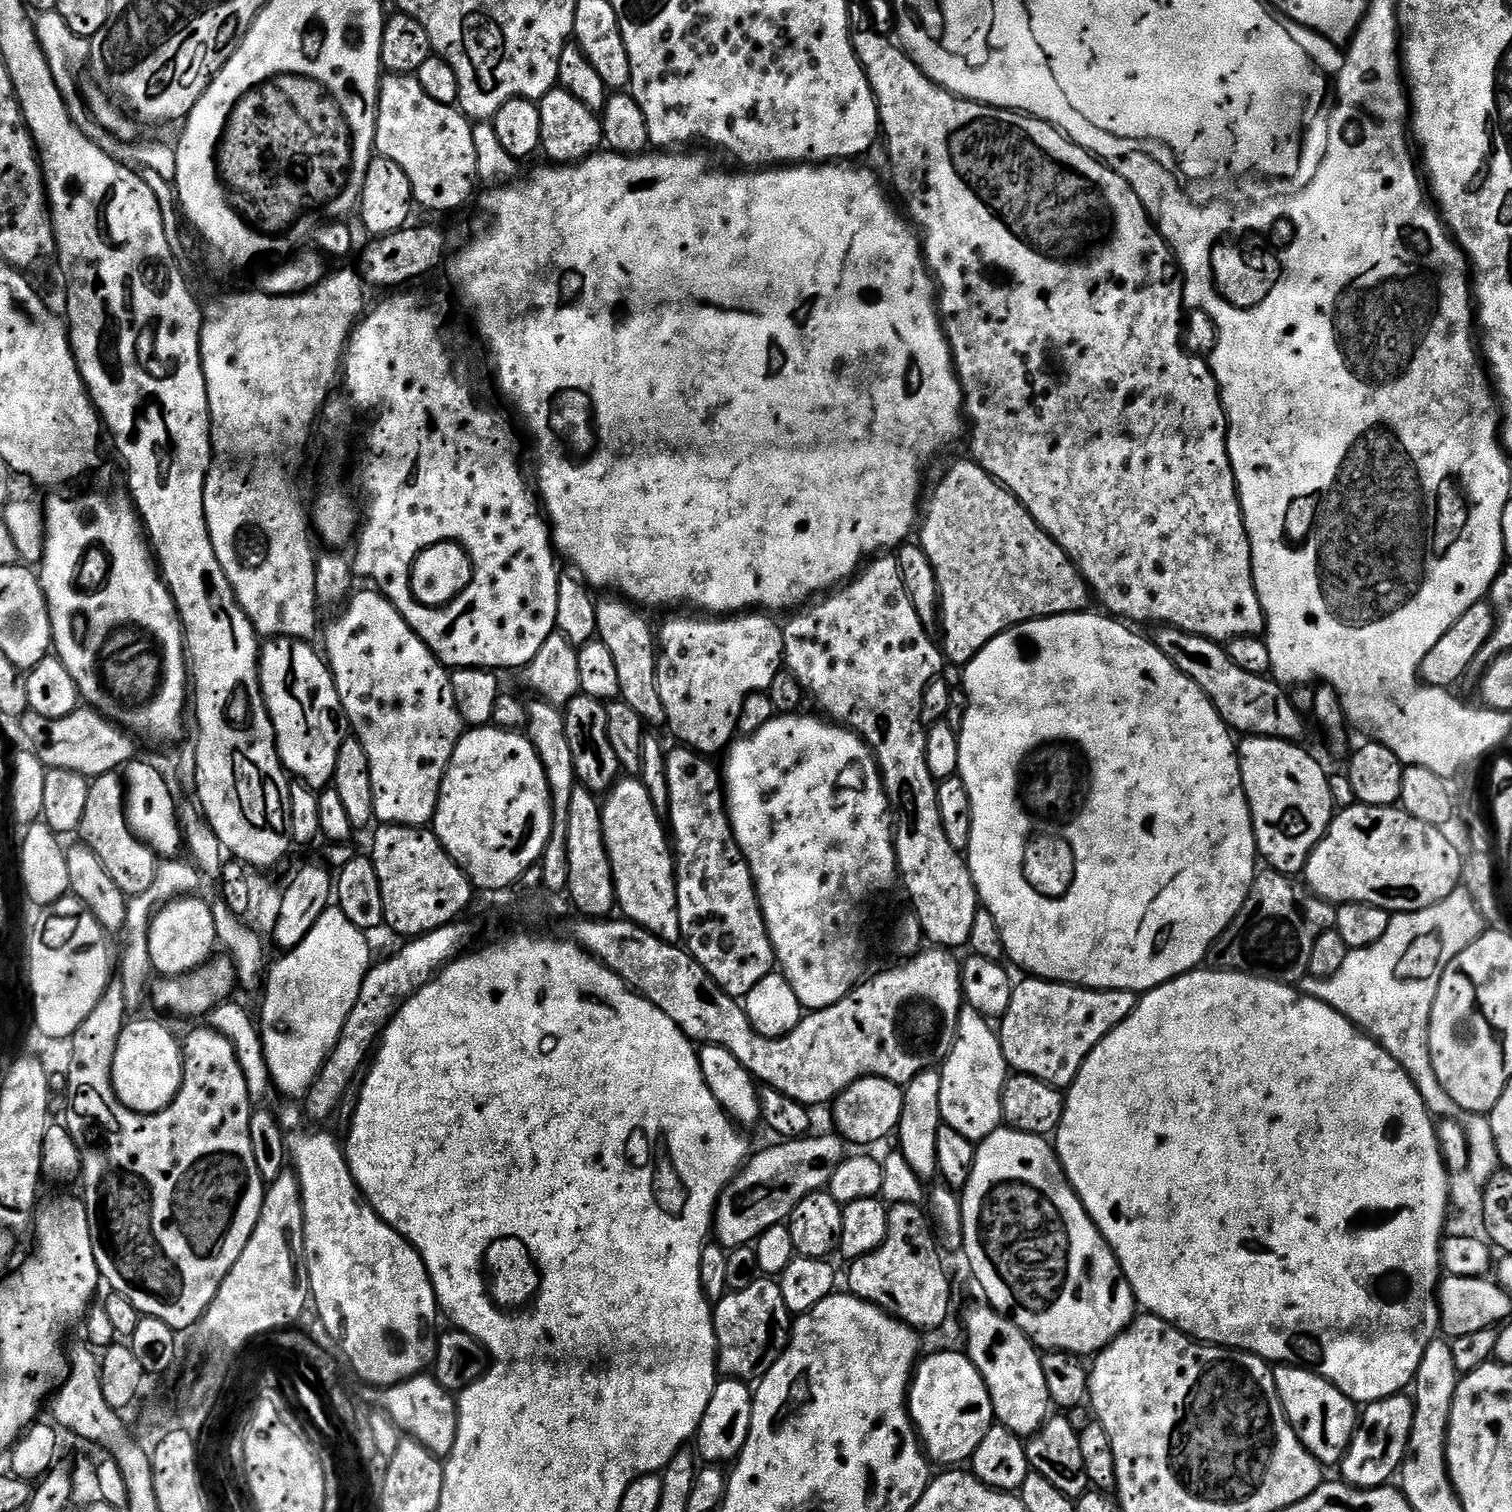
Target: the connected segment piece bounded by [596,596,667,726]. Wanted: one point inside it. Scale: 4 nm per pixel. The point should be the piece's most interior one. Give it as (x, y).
(624, 631)

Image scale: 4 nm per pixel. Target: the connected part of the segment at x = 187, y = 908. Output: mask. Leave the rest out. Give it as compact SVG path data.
M193 894L171 900L152 917L149 926L150 962L161 977L185 976L207 964L213 959L215 952L212 951L217 951L212 904L199 898Z

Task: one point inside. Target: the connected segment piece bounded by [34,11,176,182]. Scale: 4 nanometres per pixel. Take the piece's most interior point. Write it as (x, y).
(68, 53)

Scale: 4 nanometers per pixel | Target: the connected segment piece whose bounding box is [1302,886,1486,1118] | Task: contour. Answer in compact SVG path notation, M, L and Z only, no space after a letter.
M1462 886L1456 888L1442 902L1417 912L1397 912L1386 926L1386 934L1365 948L1354 948L1348 957L1330 977L1320 979L1309 975L1303 981L1302 992L1321 1000L1326 1006L1338 1010L1361 1032L1377 1040L1410 1074L1414 1086L1418 1086L1418 1094L1422 1094L1422 1102L1426 1102L1428 1111L1436 1118L1456 1118L1461 1115L1459 1106L1442 1090L1442 1082L1438 1082L1438 1074L1434 1074L1434 1062L1428 1035L1430 1034L1430 1014L1434 1006L1434 998L1438 994L1438 986L1442 982L1442 974L1466 946L1470 946L1480 933L1485 931L1486 921L1478 910L1474 898Z

